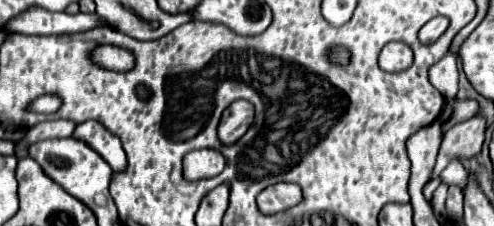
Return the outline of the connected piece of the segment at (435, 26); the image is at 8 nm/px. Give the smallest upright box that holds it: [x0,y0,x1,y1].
[418,17,449,44]

